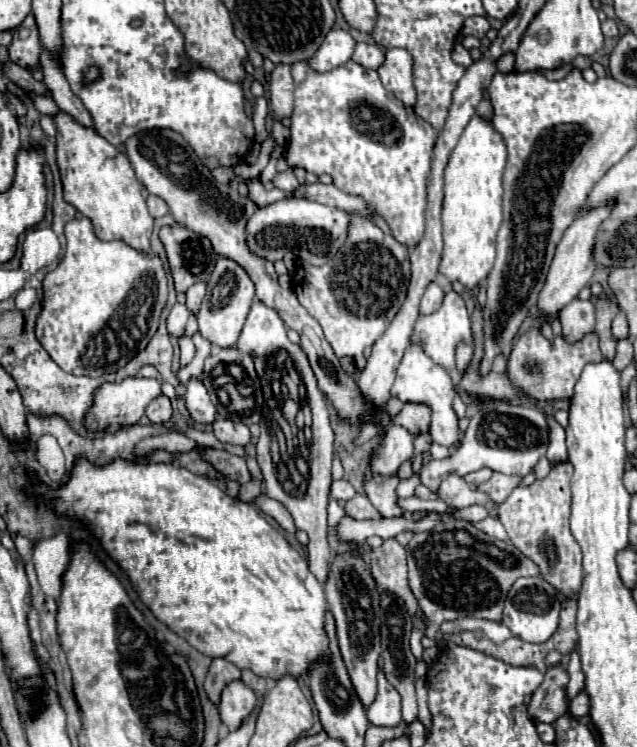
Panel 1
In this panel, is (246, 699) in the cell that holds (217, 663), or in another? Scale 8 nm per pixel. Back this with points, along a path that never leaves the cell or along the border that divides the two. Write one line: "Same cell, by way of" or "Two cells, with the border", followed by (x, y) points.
Two cells, with the border (217, 705), (220, 701), (222, 690), (226, 687), (226, 684), (229, 684), (230, 682), (232, 682), (232, 680), (241, 679)

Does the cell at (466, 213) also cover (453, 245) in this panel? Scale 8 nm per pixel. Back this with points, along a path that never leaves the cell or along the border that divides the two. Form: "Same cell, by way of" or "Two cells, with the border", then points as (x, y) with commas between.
Same cell, by way of (464, 229)

